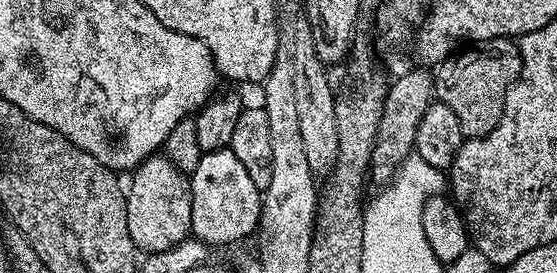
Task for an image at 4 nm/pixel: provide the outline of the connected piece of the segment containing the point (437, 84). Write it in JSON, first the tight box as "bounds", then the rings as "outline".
{"bounds":[434,38,522,139],"outline":[[[491,38],[461,49],[434,70],[434,94],[458,116],[465,139],[484,138],[502,120],[506,92],[518,80],[522,60],[519,45],[511,38]]]}

